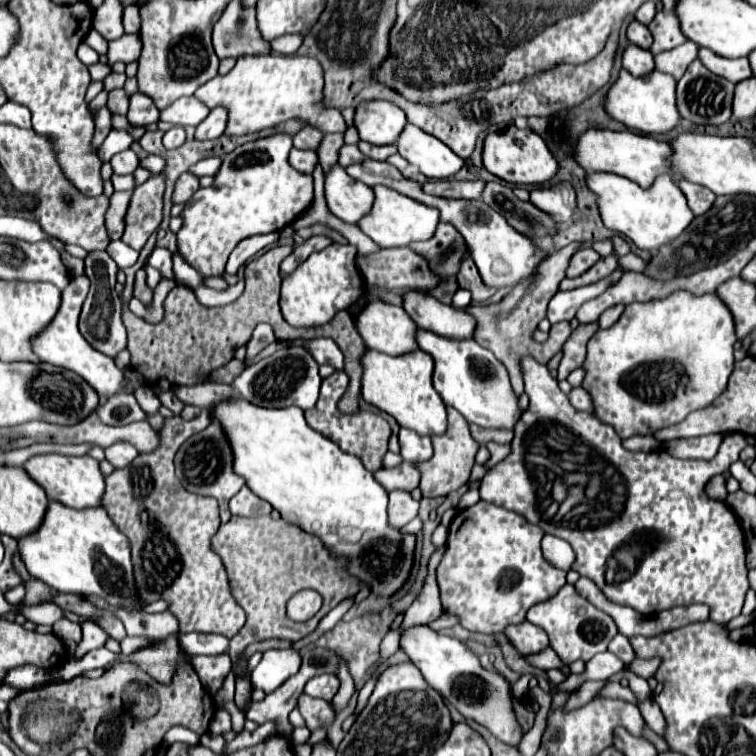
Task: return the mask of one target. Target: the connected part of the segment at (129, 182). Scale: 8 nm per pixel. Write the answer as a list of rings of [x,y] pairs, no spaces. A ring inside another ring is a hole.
[[[127,174],[127,176],[111,176],[111,180],[113,180],[113,188],[115,188],[117,192],[135,188],[135,176],[133,176],[133,174]]]

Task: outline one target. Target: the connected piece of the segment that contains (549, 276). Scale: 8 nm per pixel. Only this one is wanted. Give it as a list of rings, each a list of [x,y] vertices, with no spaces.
[[[573,242],[573,244],[569,244],[569,246],[561,248],[561,250],[557,250],[551,258],[547,258],[537,268],[535,276],[529,282],[525,282],[523,286],[517,286],[499,304],[491,304],[491,306],[469,306],[467,308],[471,314],[481,316],[481,318],[477,318],[479,326],[477,326],[475,340],[483,348],[491,350],[507,366],[509,378],[511,378],[511,384],[513,384],[513,390],[517,392],[517,396],[521,396],[521,392],[523,392],[523,378],[521,378],[521,366],[519,366],[521,354],[533,354],[541,364],[547,364],[553,358],[553,354],[557,354],[557,350],[547,350],[545,346],[541,346],[539,342],[535,342],[533,340],[533,332],[537,330],[537,324],[545,318],[547,304],[555,296],[559,282],[565,278],[565,268],[569,264],[569,258],[577,250],[579,250],[577,242]]]

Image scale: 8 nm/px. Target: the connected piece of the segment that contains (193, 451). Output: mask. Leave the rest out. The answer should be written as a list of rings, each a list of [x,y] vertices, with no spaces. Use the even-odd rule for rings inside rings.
[[[211,422],[203,432],[193,434],[175,454],[175,472],[181,480],[181,484],[203,496],[213,496],[219,502],[221,510],[221,522],[227,522],[231,518],[229,514],[229,500],[235,496],[243,486],[245,480],[239,474],[233,474],[233,452],[231,444],[227,440],[227,434],[219,422]]]

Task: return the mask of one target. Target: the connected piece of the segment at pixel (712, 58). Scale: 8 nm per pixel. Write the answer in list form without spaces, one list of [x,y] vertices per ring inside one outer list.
[[[701,48],[701,50],[699,50],[699,58],[701,58],[701,62],[703,62],[711,72],[727,78],[727,80],[733,82],[733,84],[753,78],[753,72],[751,72],[751,66],[749,66],[749,60],[747,60],[747,58],[727,60],[727,58],[721,58],[721,56],[717,56],[715,52],[711,52],[711,50],[707,50],[707,48]]]

